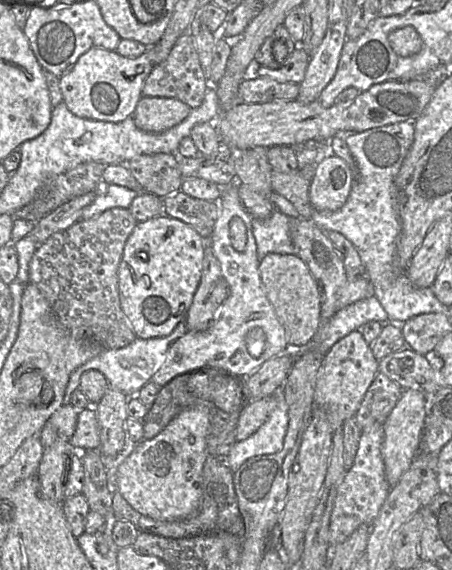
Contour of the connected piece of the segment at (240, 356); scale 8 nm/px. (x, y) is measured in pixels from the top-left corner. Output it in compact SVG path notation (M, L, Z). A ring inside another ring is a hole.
M237 183L222 188L218 205L220 214L210 237L210 245L228 284L229 294L215 311L206 330L187 330L171 345L163 364L150 380L161 387L174 377L195 370L208 370L229 378L247 377L265 361L285 353L289 347L285 328L267 297L260 277L252 216L240 199ZM235 217L241 218L247 229L247 244L242 252L233 248L230 239L230 225Z

